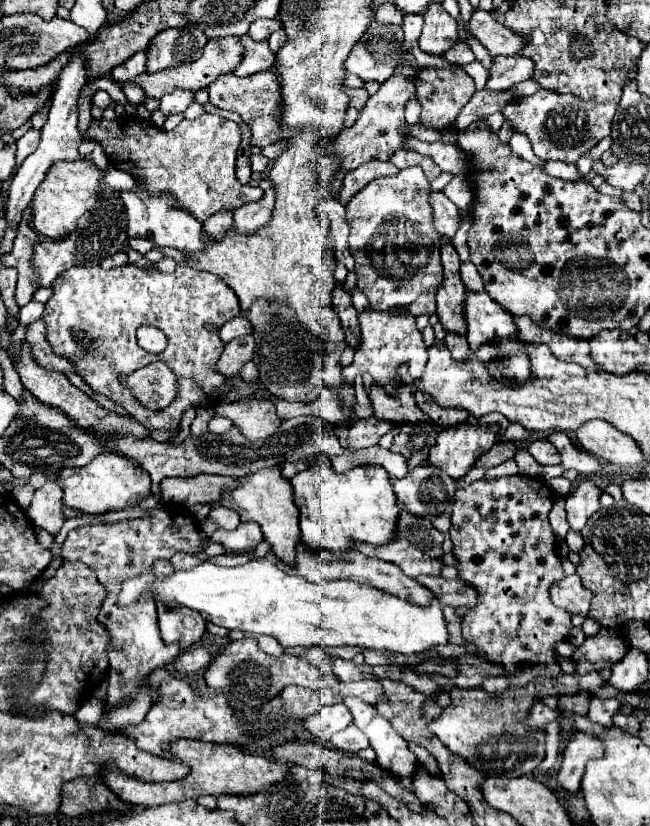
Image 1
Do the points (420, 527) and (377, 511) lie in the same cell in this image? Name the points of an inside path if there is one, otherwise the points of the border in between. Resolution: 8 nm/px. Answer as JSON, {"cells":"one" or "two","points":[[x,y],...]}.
{"cells":"two","points":[[354,548],[356,542],[373,545],[383,545],[383,543],[391,542],[391,539],[395,538],[395,521],[398,519],[399,511],[402,508]]}

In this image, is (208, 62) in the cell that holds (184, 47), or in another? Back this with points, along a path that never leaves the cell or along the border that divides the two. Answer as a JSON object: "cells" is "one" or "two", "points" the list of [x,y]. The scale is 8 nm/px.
{"cells":"two","points":[[147,71],[154,73],[166,68],[195,62],[202,55],[204,46],[206,46],[209,39]]}

